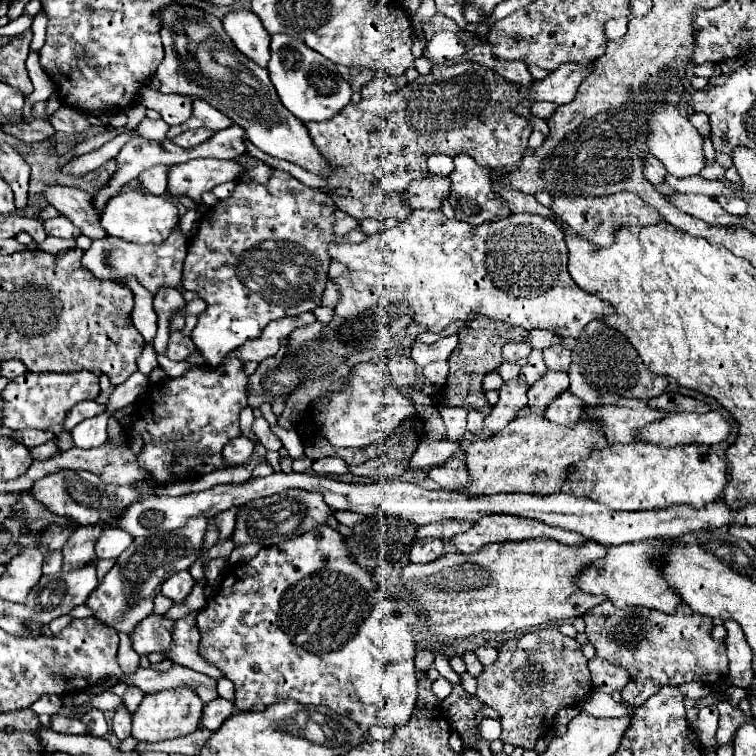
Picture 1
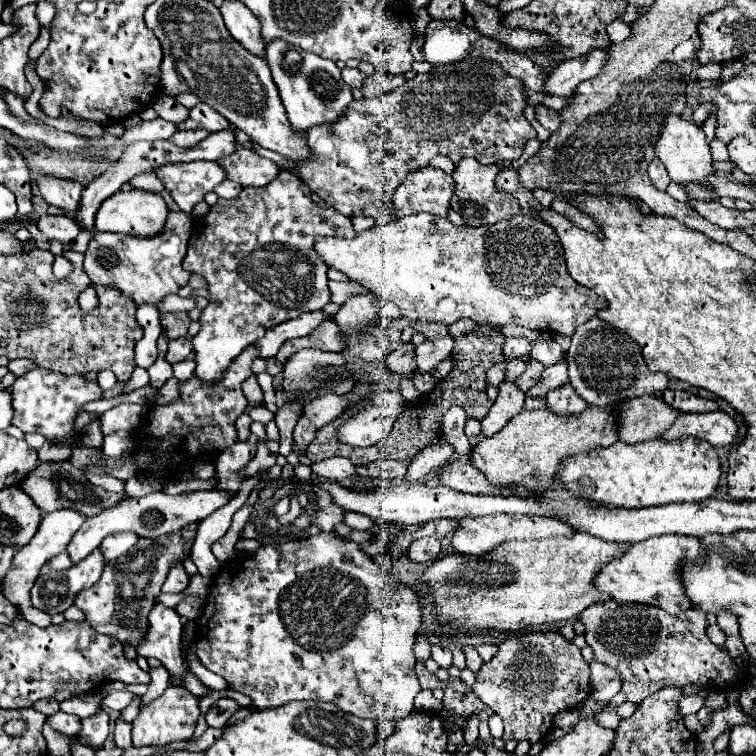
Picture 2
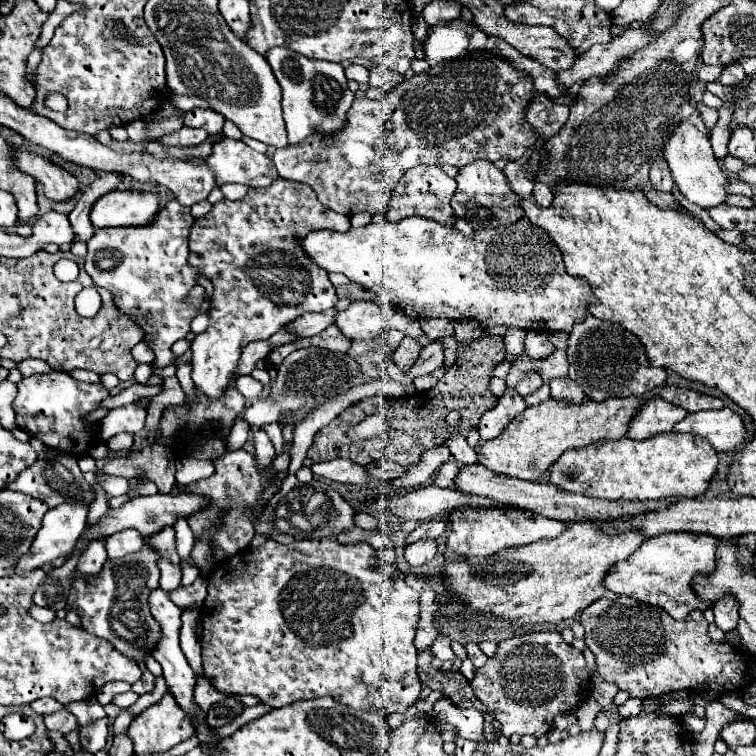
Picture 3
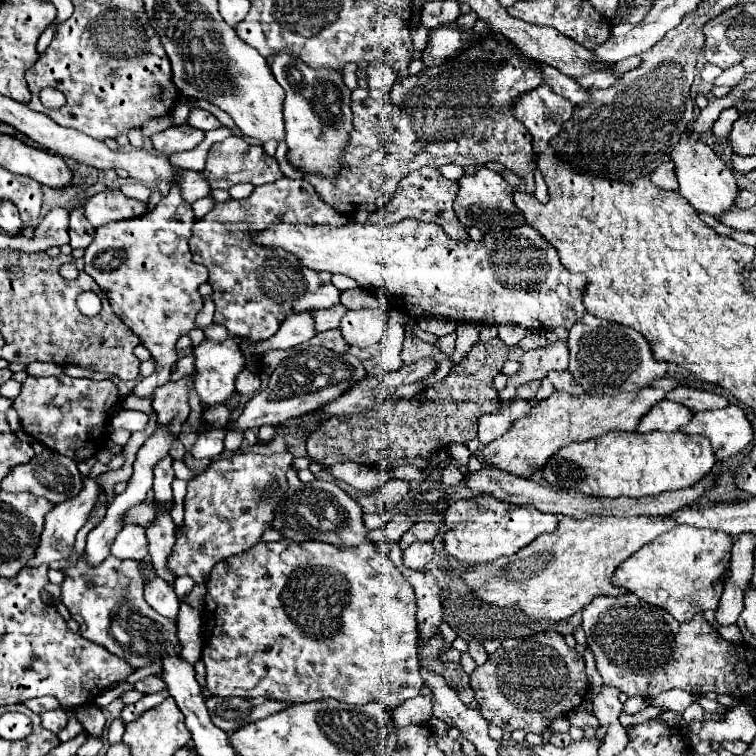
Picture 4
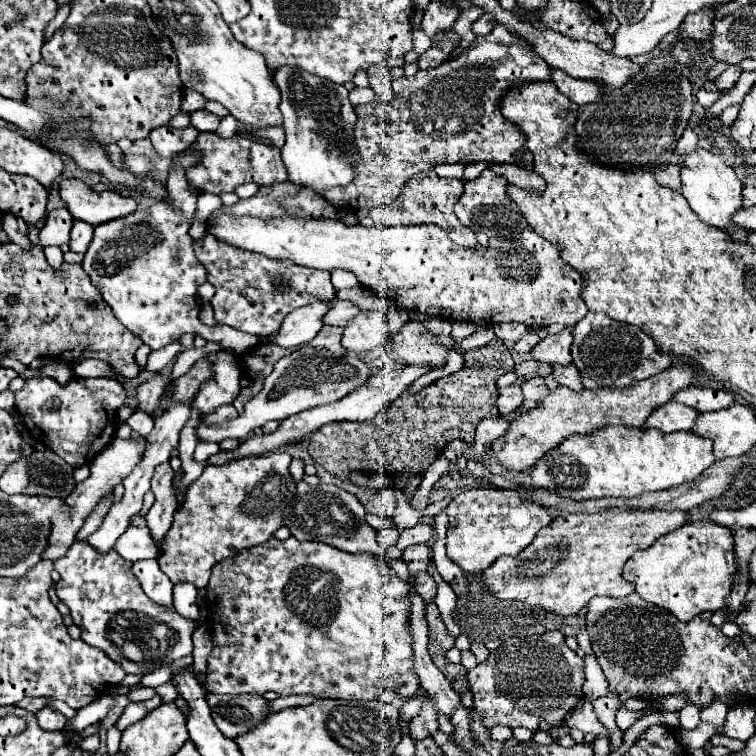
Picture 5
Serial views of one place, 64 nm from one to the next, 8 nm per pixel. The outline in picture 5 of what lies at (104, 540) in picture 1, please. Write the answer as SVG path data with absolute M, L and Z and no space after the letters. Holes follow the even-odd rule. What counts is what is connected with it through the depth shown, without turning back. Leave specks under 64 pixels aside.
M130 526L116 542L116 552L122 558L136 562L142 558L158 558L158 546L152 538L148 526Z

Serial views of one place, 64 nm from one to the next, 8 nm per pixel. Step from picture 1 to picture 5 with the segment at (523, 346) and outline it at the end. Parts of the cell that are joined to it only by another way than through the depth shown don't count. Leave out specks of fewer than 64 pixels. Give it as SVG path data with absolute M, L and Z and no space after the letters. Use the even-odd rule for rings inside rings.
M510 322L510 324L500 324L500 326L494 326L494 334L496 338L504 340L504 342L518 342L520 338L524 338L526 334L530 332L528 326L520 324L520 322Z

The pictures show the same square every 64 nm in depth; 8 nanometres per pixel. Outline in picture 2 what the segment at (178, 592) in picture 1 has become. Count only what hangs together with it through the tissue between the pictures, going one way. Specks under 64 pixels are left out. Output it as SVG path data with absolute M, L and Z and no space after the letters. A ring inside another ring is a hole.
M176 562L170 566L172 570L168 570L166 582L162 584L162 592L182 592L188 586L188 576L184 572L184 568Z

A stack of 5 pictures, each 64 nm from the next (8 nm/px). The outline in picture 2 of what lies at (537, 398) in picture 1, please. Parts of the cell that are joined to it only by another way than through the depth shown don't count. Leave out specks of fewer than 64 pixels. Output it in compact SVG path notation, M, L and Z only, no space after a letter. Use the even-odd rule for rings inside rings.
M560 360L552 366L546 366L544 372L542 372L542 378L538 382L538 386L534 386L530 390L530 394L534 396L544 396L550 388L556 388L556 386L562 386L568 382L568 368L566 368L566 360Z

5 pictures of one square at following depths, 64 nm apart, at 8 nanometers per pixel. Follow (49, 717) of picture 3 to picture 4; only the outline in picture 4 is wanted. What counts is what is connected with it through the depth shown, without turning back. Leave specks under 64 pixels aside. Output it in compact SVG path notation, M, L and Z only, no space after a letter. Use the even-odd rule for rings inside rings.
M62 708L48 710L48 712L40 714L40 718L42 718L42 726L44 726L46 730L54 732L54 734L58 734L58 732L60 732L60 730L66 726L66 722L68 722L68 718L66 718L66 712L64 712Z

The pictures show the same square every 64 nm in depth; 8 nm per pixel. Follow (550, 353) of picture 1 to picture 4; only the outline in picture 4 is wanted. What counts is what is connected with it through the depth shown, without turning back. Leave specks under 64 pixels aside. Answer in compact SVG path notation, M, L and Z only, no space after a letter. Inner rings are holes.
M530 332L524 336L524 340L520 342L520 348L522 350L530 350L530 348L538 348L538 346L544 346L546 344L546 336L540 334L540 332Z

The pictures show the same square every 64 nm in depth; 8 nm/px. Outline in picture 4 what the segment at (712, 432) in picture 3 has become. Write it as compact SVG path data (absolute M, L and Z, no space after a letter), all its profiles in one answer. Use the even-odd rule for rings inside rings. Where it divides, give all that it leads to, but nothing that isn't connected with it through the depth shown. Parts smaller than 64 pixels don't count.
M730 404L722 410L696 412L692 422L684 426L684 432L706 436L712 442L718 460L728 460L730 456L744 452L754 440L750 420L736 404Z

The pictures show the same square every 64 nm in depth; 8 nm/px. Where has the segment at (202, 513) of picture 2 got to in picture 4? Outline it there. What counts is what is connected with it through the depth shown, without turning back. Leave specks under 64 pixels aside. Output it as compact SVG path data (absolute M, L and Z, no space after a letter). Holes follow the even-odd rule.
M142 502L140 506L134 506L128 514L126 514L126 524L138 524L138 526L148 526L154 518L154 502L146 504Z

